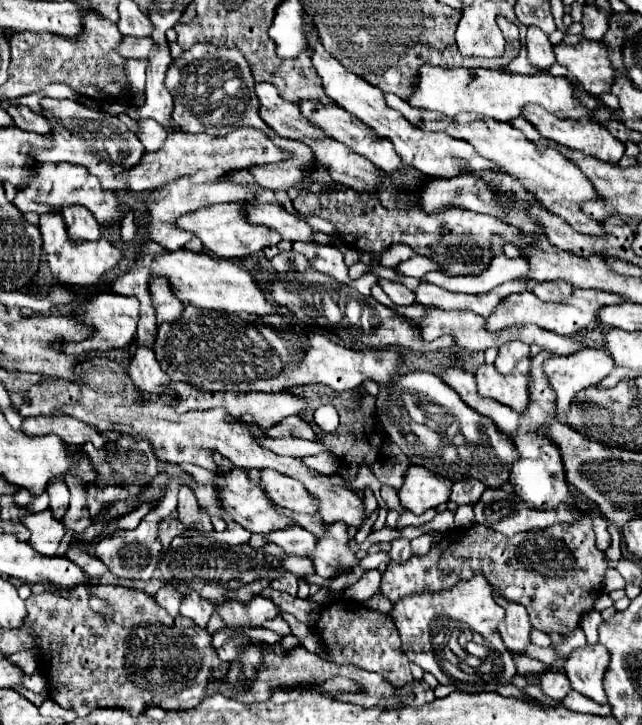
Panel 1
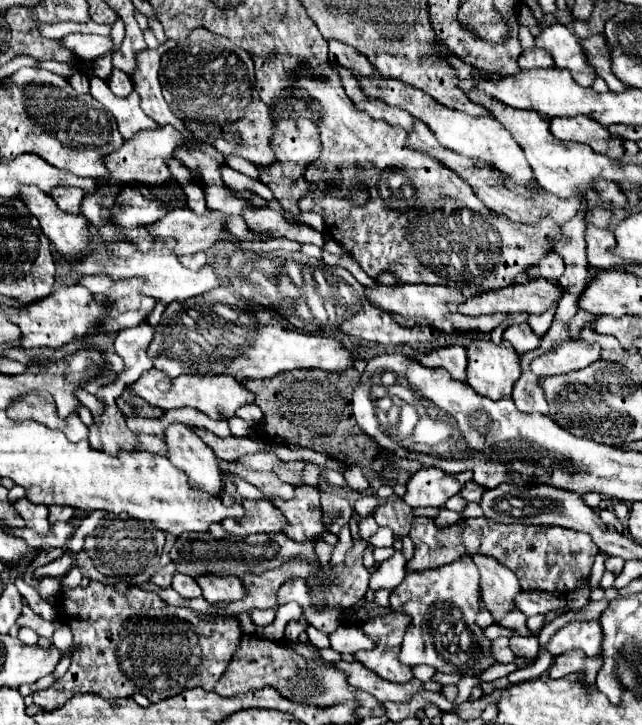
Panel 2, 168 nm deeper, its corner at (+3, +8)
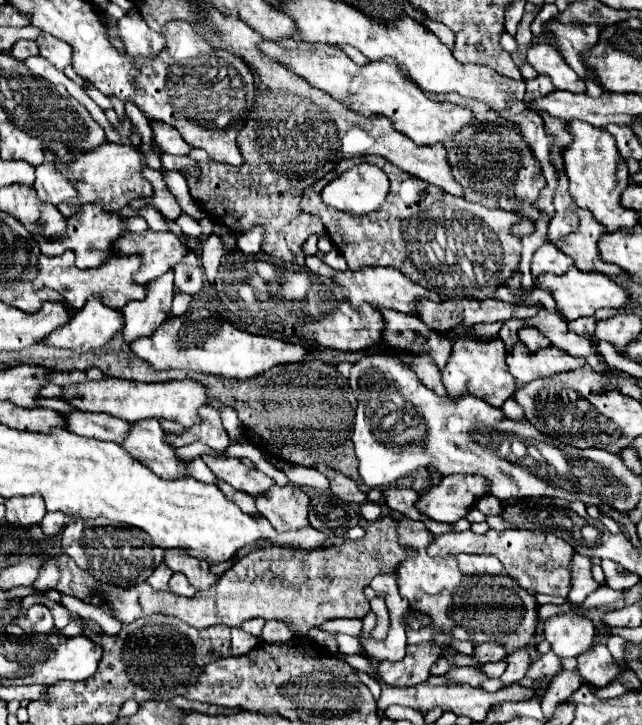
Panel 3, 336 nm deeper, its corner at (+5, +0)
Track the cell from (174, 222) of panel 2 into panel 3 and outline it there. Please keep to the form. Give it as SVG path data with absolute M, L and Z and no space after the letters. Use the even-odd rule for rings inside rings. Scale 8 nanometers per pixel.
M144 230L138 234L128 232L128 236L120 236L120 240L116 240L116 248L120 248L122 256L140 254L144 258L140 272L134 276L140 284L166 274L190 252L188 244L182 244L174 232L154 230Z

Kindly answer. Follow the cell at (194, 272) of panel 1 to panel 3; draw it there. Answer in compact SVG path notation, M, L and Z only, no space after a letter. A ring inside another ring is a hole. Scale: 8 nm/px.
M68 250L62 256L54 256L54 258L40 256L38 264L40 264L40 274L34 280L34 286L36 288L50 286L50 288L58 290L64 296L64 300L70 302L70 306L74 310L80 310L86 304L86 300L94 294L100 294L104 298L104 304L110 304L110 308L116 308L116 310L122 310L128 302L142 300L146 296L146 284L138 284L138 282L134 284L134 278L132 278L138 272L138 268L142 266L142 256L138 256L138 254L108 260L108 264L102 264L98 268L80 270L72 262L72 252Z

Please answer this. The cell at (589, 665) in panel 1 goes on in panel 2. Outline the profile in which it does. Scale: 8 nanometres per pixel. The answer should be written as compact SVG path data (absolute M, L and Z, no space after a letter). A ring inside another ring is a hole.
M572 620L564 624L560 630L556 630L556 634L548 640L544 650L548 650L552 656L560 656L566 650L580 648L588 656L598 656L602 652L600 644L602 644L602 628L598 622Z

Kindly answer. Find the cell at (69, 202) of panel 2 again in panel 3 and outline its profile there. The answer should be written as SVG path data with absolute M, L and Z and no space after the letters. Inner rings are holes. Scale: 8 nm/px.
M40 164L40 168L36 168L36 186L34 188L42 202L60 204L60 202L76 200L76 188L64 174L60 174L56 168L52 168L52 164Z

